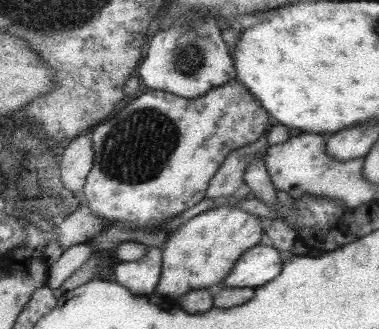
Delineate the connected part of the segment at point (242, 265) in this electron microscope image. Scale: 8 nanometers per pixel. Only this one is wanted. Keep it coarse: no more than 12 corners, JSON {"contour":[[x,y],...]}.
{"contour":[[258,244],[217,287],[256,288],[277,279],[284,255]]}

